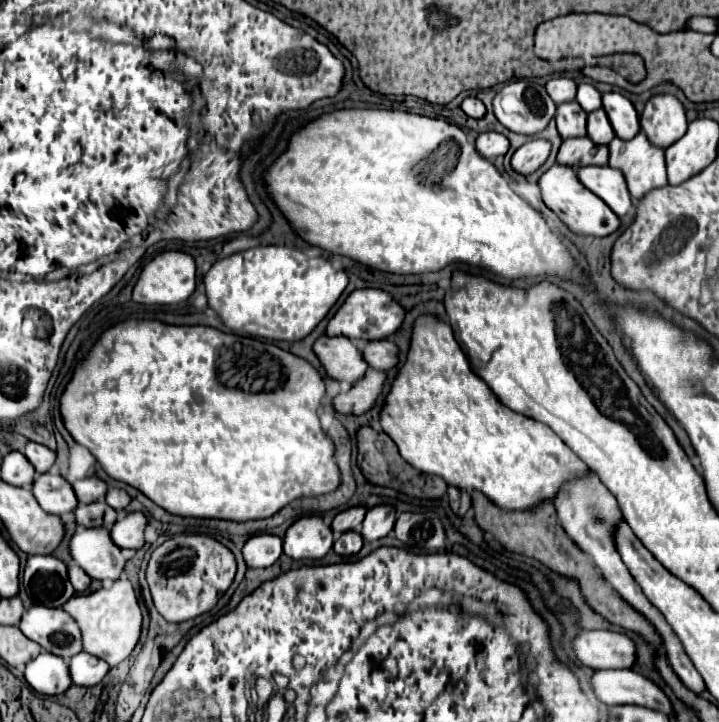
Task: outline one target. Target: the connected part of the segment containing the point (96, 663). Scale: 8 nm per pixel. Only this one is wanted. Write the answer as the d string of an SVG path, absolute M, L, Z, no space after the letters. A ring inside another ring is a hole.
M80 652L76 658L70 660L70 676L72 682L78 686L96 686L98 682L102 682L108 670L110 666L104 660L88 652Z

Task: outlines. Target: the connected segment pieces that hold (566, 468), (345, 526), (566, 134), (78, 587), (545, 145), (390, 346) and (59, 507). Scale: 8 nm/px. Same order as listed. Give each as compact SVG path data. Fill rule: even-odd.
M432 314L418 316L414 322L406 362L398 370L392 388L384 398L380 424L396 442L400 456L416 470L438 474L446 484L460 486L468 492L480 490L504 510L532 508L546 498L554 498L564 480L588 472L588 466L576 458L576 454L572 454L572 450L546 424L522 416L498 400L488 384L472 372L468 358L454 340L450 324Z
M352 506L352 508L346 508L346 510L338 512L334 516L334 520L332 520L334 534L342 534L344 530L356 530L356 532L360 532L364 514L366 514L364 506Z
M578 102L560 104L554 118L558 124L558 132L564 140L586 136L586 112L580 108Z
M76 564L70 566L68 574L70 574L70 582L72 582L72 586L74 586L76 592L84 592L90 586L90 582L92 582L92 578L80 566L76 566Z
M530 140L520 146L512 156L512 168L518 174L534 174L550 156L550 142L548 140Z
M372 340L362 346L362 358L370 368L388 370L398 364L398 348L392 340Z
M38 474L32 484L32 494L38 504L50 514L60 516L64 512L72 512L78 506L72 486L58 474Z

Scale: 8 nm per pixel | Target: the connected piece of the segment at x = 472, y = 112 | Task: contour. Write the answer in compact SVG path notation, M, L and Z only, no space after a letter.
M470 96L470 98L466 98L466 100L462 102L462 106L460 106L460 108L462 108L470 118L476 118L476 120L478 120L478 118L482 118L482 116L486 114L484 104L482 104L478 98L472 98L472 96Z

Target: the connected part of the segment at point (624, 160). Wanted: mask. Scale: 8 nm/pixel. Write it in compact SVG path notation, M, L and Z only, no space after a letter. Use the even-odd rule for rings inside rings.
M644 132L632 140L614 138L608 148L610 166L624 174L632 198L642 198L652 188L668 184L664 150L652 146Z

